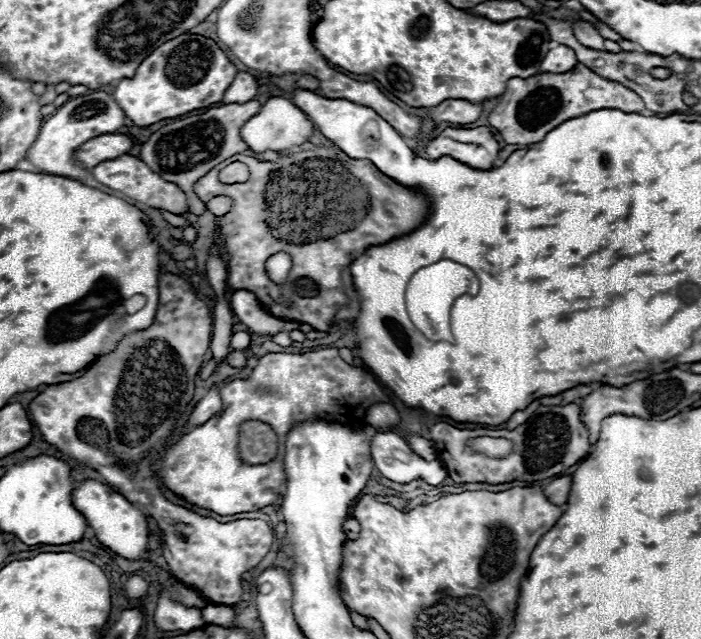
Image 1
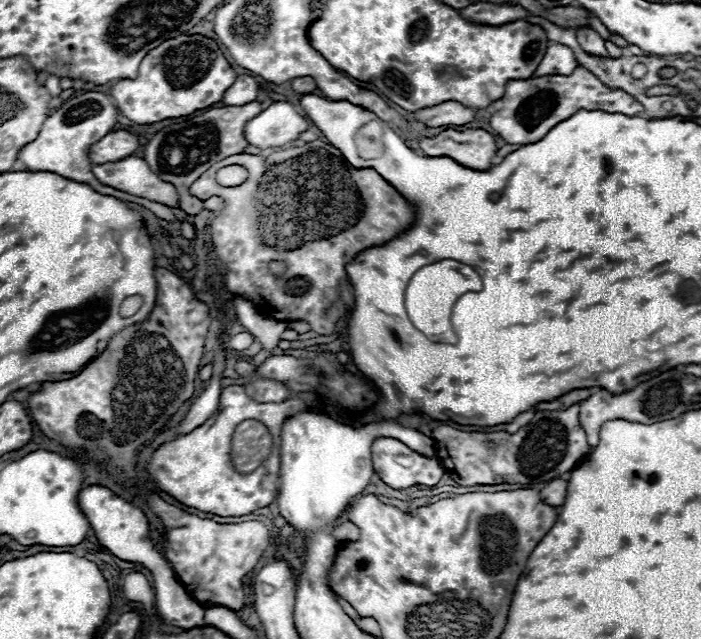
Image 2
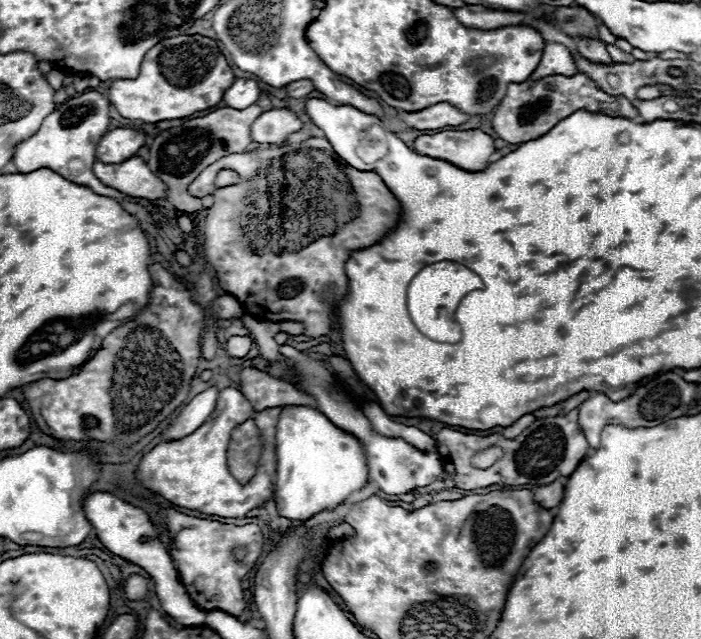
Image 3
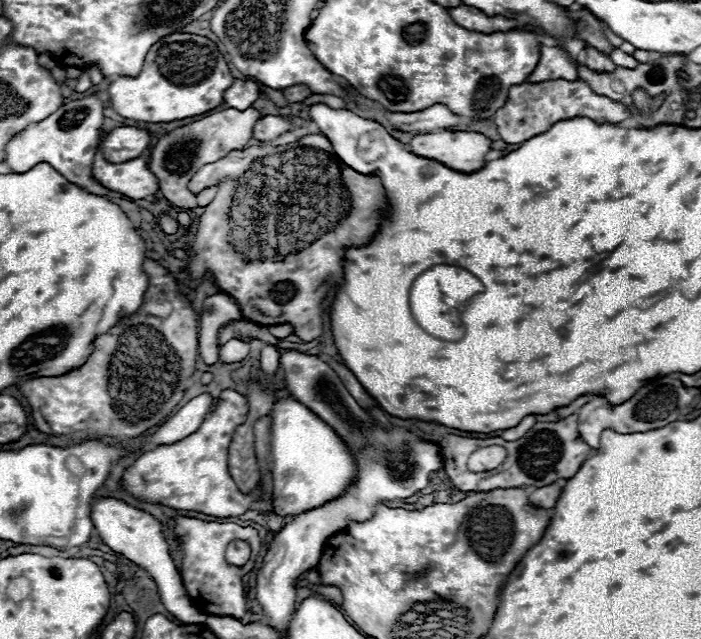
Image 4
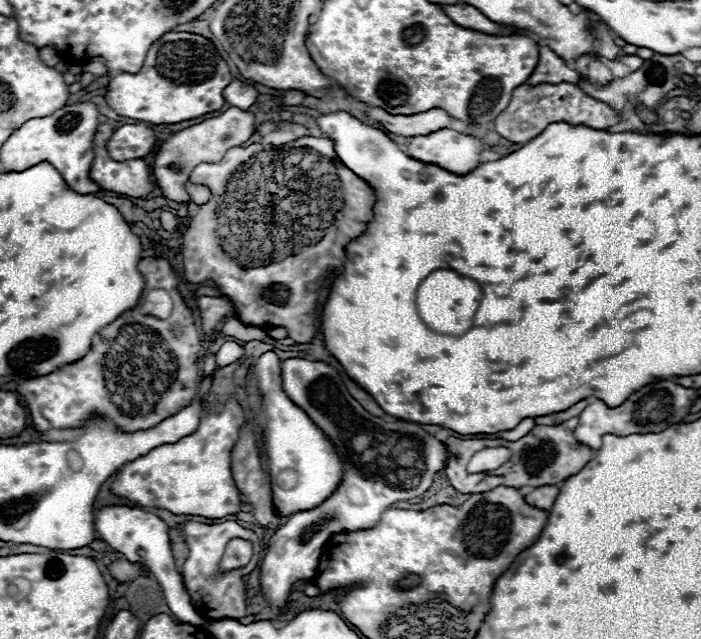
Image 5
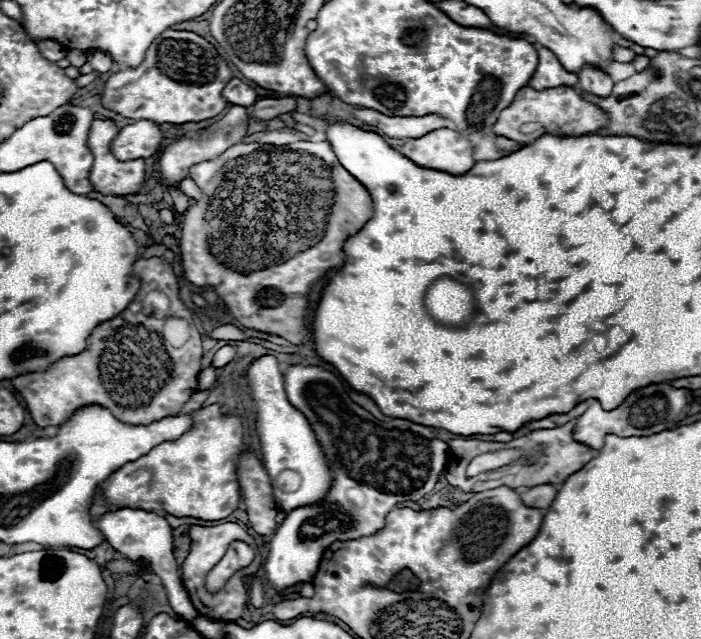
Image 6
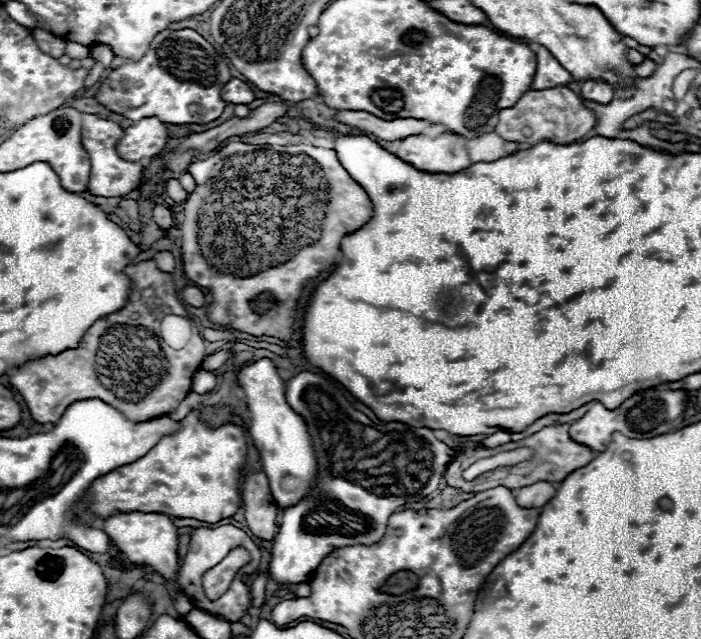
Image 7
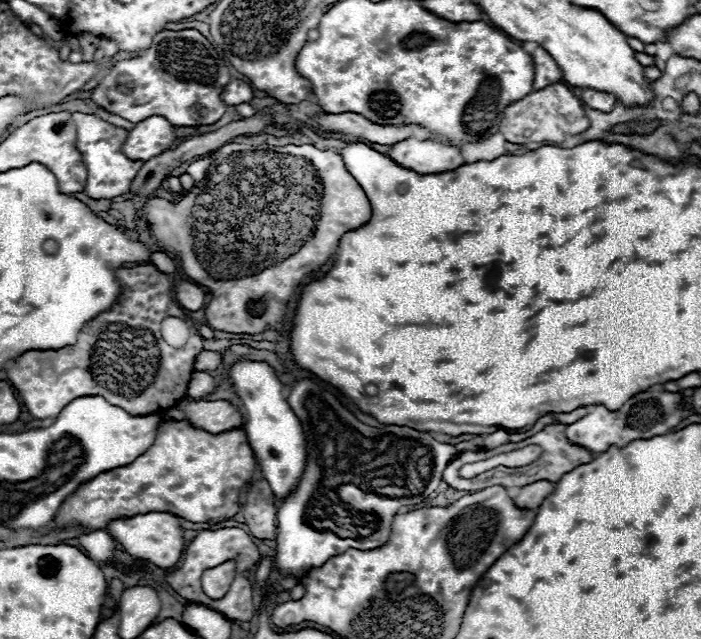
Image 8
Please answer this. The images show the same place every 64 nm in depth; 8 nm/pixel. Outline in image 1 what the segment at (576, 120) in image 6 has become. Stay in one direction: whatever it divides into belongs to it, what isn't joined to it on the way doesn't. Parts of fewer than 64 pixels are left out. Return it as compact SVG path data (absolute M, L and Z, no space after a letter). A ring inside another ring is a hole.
M576 64L564 74L536 74L530 78L508 80L500 104L490 112L490 126L500 132L506 144L534 144L540 142L558 124L600 108L620 108L622 112L642 112L642 98L618 82L600 78L584 64Z

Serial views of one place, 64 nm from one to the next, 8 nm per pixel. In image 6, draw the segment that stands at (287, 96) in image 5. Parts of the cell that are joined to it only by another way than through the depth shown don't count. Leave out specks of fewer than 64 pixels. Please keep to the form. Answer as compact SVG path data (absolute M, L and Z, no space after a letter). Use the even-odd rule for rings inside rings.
M280 98L280 100L260 100L254 104L254 110L252 110L252 120L260 120L260 122L266 122L266 120L274 120L276 116L280 114L286 114L290 110L294 110L296 106L296 98Z

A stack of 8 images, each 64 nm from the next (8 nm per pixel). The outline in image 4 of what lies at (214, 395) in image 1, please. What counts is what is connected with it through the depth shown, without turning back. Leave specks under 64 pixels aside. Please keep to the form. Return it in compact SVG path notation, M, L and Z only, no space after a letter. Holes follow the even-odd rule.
M200 394L196 398L192 398L184 408L180 408L168 422L164 422L154 434L150 434L140 446L138 450L142 452L144 446L154 444L174 444L178 440L182 440L184 436L190 436L192 432L196 432L200 428L200 424L204 422L210 404L212 404L212 396L210 394Z

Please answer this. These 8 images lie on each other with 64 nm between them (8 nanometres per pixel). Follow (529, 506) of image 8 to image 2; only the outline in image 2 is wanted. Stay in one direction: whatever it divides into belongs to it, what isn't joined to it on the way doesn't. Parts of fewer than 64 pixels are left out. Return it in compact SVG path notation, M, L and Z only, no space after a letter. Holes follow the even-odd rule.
M556 478L556 480L552 480L550 484L546 484L546 486L540 490L540 498L542 498L544 504L548 504L548 506L560 506L560 504L564 504L566 488L568 488L568 482L562 480L562 478Z

